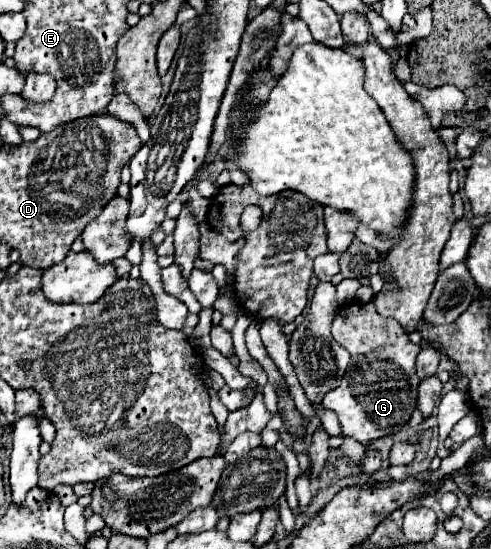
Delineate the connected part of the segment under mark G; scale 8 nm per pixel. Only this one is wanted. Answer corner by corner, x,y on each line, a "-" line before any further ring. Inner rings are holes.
346,303
342,305
342,311
336,315
332,323
332,337
348,349
352,355
352,367
346,371
346,375
340,381
340,387
328,391
322,399
322,407
332,409
342,425
342,435
354,437
360,443
374,441
378,437
394,435
398,433
410,419
412,411
416,409
418,399
418,375
416,375
416,355
420,353
420,345
412,343
402,329
402,325
390,317
378,315
374,303

